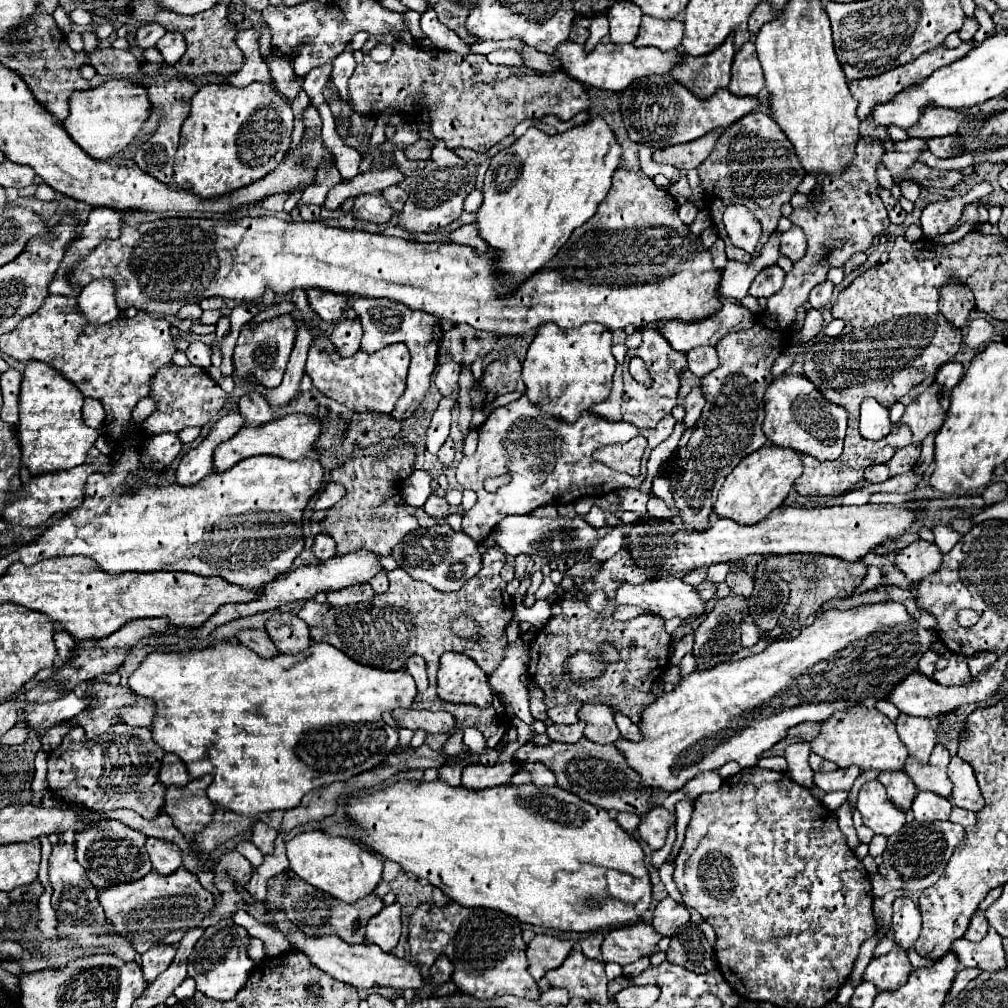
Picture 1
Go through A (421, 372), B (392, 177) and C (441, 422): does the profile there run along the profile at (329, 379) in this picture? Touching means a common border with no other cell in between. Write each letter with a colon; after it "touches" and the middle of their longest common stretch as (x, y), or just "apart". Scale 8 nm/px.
A: touches (407, 369)
B: apart
C: apart

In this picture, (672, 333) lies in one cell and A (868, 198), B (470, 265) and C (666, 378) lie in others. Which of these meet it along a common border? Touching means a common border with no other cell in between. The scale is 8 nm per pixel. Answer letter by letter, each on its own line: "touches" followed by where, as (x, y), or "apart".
A: touches (734, 331)
B: touches (692, 321)
C: touches (667, 341)

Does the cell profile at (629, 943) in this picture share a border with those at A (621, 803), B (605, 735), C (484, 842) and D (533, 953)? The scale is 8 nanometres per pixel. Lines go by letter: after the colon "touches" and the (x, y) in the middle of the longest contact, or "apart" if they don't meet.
A: apart
B: apart
C: touches (623, 924)
D: apart

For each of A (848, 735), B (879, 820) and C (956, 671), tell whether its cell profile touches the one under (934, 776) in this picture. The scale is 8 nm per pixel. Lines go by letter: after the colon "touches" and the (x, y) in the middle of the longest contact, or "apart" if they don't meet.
A: touches (904, 762)
B: apart
C: apart

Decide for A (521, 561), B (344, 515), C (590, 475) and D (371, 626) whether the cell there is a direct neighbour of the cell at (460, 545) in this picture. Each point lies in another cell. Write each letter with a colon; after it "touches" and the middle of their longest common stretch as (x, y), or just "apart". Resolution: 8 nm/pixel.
A: apart
B: touches (402, 539)
C: touches (469, 536)
D: touches (439, 589)

